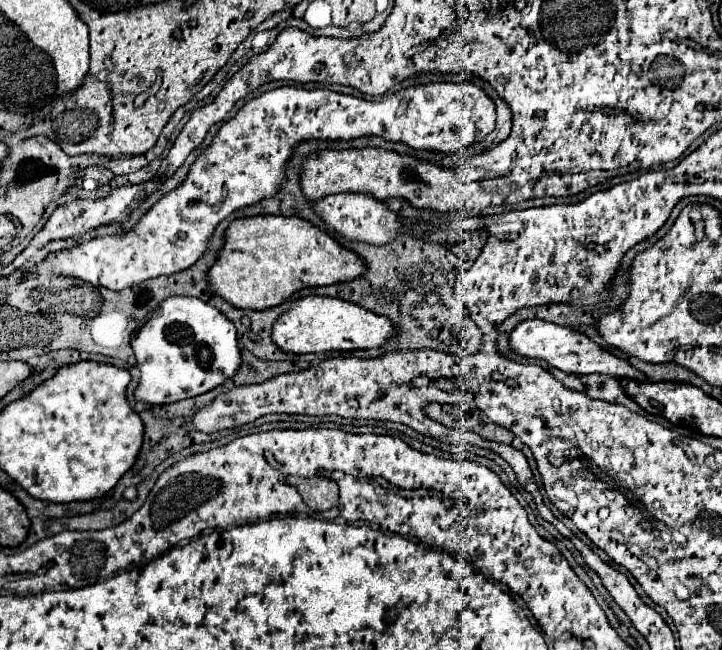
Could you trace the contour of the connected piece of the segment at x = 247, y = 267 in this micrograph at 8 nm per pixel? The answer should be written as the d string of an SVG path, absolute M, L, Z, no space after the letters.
M251 216L237 218L225 230L225 242L217 252L217 260L207 270L207 290L213 296L227 300L231 306L241 310L265 310L281 304L293 292L301 288L327 286L335 282L347 282L357 278L363 272L363 262L343 246L339 246L331 236L315 228L313 224L301 218L283 218L283 216Z

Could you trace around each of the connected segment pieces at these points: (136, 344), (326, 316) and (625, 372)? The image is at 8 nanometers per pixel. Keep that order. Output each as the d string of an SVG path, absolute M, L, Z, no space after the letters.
M171 296L157 308L153 308L153 312L145 316L145 324L133 334L131 348L137 358L137 368L141 372L139 384L133 394L137 400L147 404L169 404L189 396L199 396L219 386L223 380L231 378L241 364L241 350L235 326L211 304L187 296Z
M303 296L295 300L287 308L287 312L283 312L275 320L271 328L271 340L275 342L275 346L291 354L377 348L385 340L389 340L393 334L395 334L395 328L389 318L367 312L361 306L345 302L341 298L329 298L329 296Z
M525 320L513 328L509 334L509 348L511 352L525 356L525 358L537 358L545 360L547 364L569 372L569 374L607 374L615 378L635 378L635 380L645 380L645 376L635 370L629 362L613 356L611 352L603 350L595 342L591 342L587 336L573 332L567 326L557 326L545 320Z

